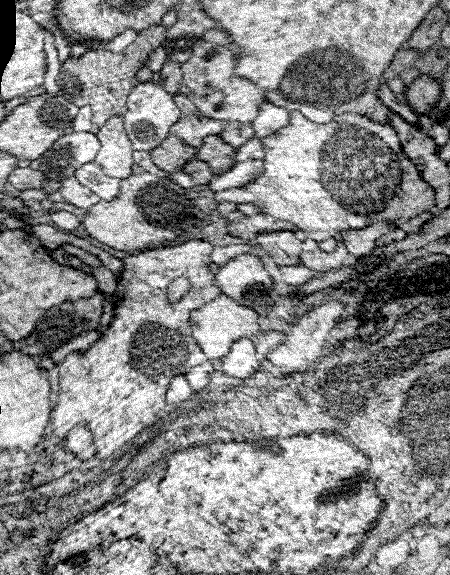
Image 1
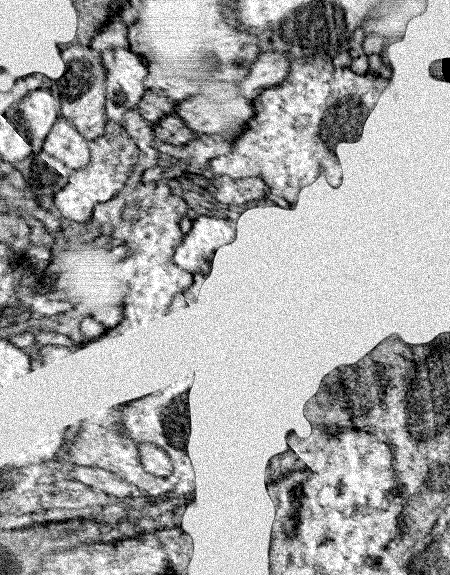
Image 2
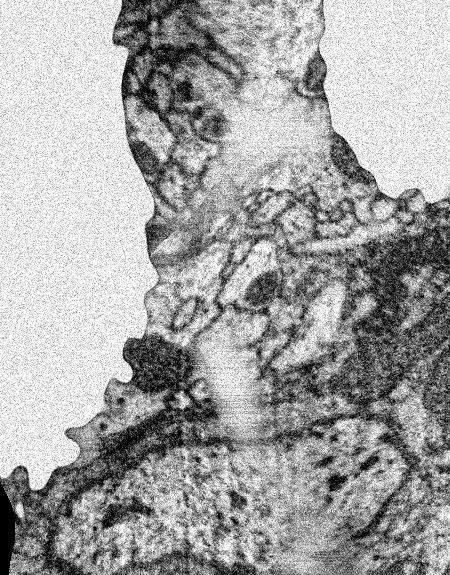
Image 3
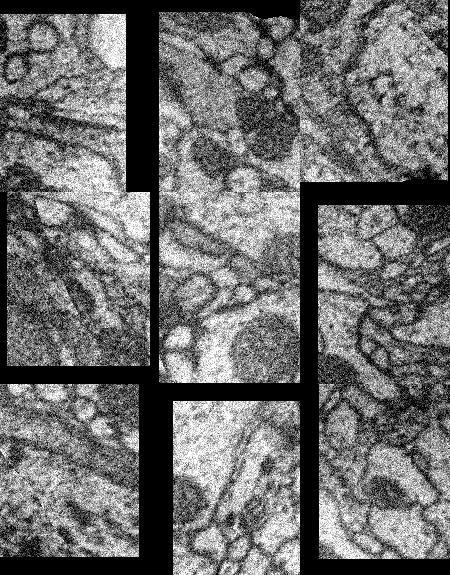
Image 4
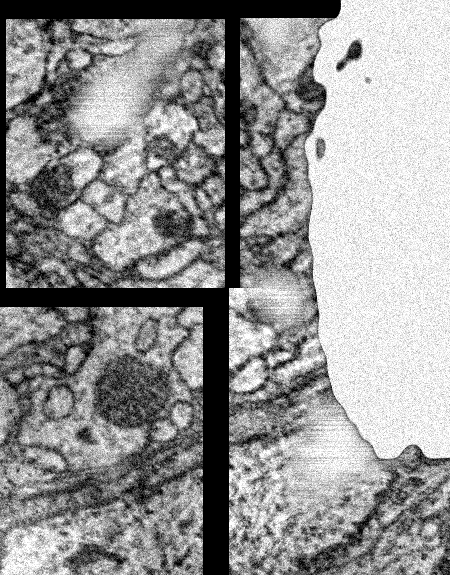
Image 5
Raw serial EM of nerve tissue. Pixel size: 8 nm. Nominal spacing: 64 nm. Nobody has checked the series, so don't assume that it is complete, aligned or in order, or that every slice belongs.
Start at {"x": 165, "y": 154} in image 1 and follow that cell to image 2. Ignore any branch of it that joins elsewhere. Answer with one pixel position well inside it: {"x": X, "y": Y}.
{"x": 155, "y": 105}

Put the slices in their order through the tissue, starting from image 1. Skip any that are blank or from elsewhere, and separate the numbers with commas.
1, 3, 5, 4, 2

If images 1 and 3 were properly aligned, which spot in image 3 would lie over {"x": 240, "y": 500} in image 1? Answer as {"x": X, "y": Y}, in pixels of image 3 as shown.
{"x": 242, "y": 494}

